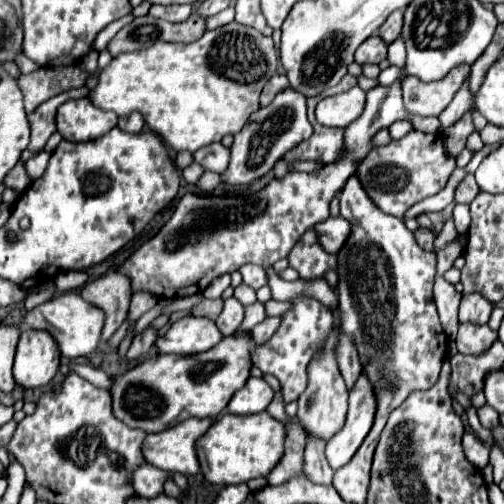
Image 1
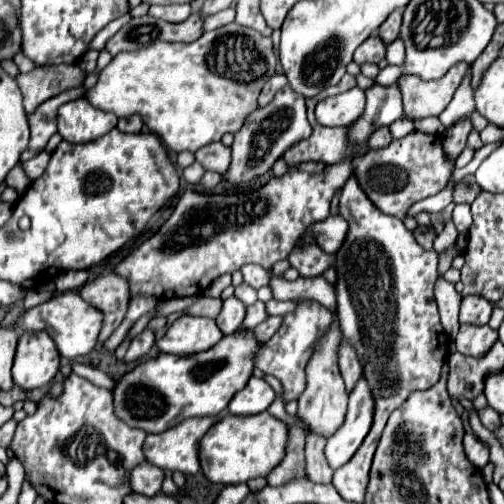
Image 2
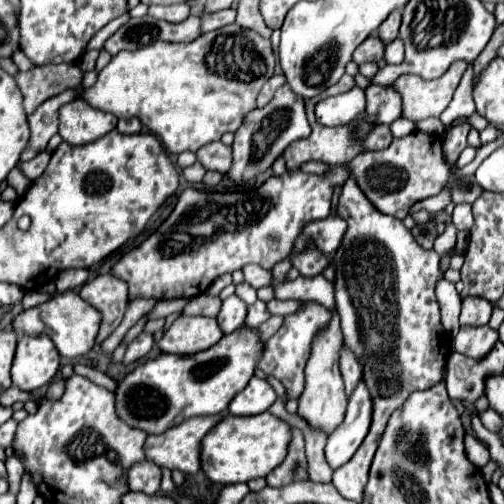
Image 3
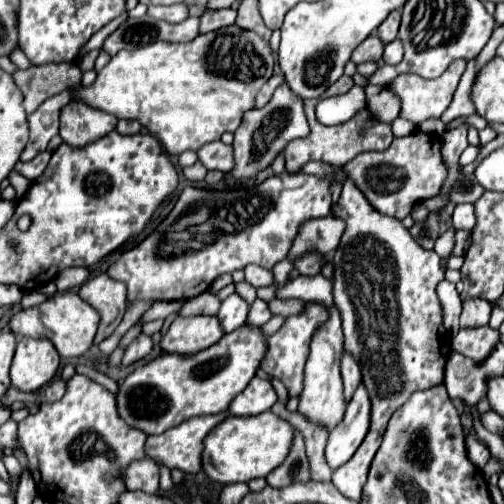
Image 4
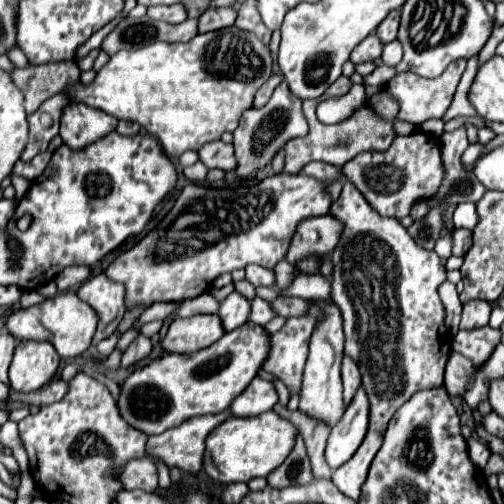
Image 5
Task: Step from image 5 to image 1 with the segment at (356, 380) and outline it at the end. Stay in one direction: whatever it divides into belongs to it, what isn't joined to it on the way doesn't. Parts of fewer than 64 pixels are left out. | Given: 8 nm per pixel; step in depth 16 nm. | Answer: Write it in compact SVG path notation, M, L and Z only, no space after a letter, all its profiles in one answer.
M340 332L340 342L336 346L336 358L338 358L338 366L340 366L342 378L346 382L346 388L350 390L362 374L362 364L356 356L356 348L354 348L352 340L348 336L344 336L342 332Z

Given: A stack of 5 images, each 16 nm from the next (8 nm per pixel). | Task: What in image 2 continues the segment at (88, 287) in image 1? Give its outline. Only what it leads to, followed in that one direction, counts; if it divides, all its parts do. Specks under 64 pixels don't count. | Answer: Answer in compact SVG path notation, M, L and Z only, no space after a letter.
M112 272L100 274L98 278L86 282L80 288L80 296L98 308L104 314L102 330L98 336L98 344L102 344L122 322L128 302L130 302L130 292L128 292L128 282Z

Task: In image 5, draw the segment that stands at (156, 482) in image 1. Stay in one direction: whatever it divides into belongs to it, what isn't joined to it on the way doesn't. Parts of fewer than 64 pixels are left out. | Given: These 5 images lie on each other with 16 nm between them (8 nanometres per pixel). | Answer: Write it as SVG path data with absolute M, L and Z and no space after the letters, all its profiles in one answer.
M148 458L128 460L128 464L124 464L124 468L116 474L116 478L122 482L122 486L126 490L138 488L138 490L154 492L154 488L158 486L156 466Z

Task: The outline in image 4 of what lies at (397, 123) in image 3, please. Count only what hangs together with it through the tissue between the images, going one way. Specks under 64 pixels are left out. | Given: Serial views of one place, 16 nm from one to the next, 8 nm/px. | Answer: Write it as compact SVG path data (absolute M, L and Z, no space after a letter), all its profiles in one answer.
M397 118L392 122L395 137L407 136L415 130L415 125L408 120Z

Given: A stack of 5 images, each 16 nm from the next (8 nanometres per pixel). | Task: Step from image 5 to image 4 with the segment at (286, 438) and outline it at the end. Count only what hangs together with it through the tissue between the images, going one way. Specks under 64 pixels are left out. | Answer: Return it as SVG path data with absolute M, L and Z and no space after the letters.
M264 412L248 418L228 416L204 440L204 458L202 458L204 472L214 482L220 484L248 482L258 476L268 476L274 468L278 468L286 460L292 448L294 432L296 432L294 426L276 416L274 412Z

